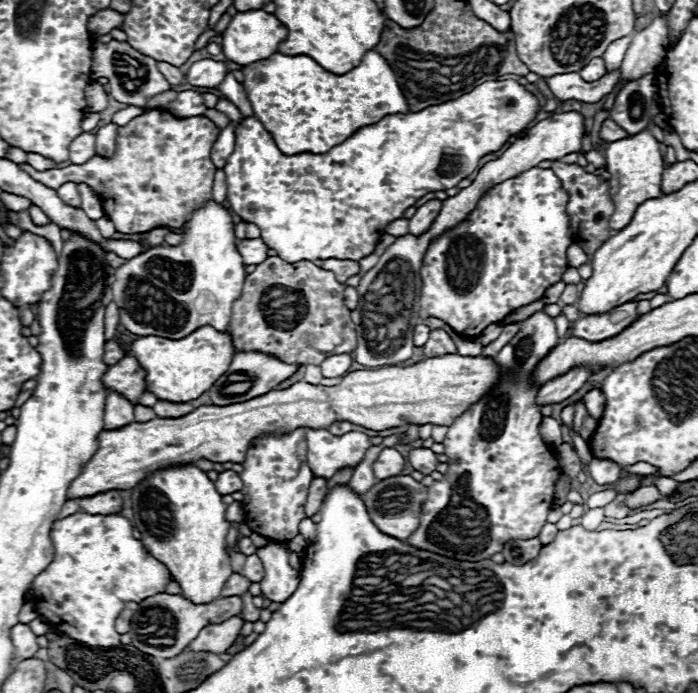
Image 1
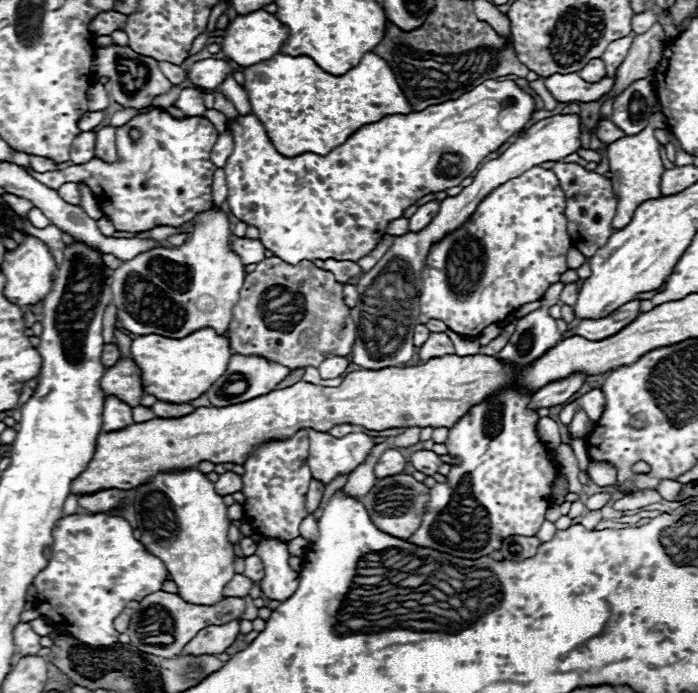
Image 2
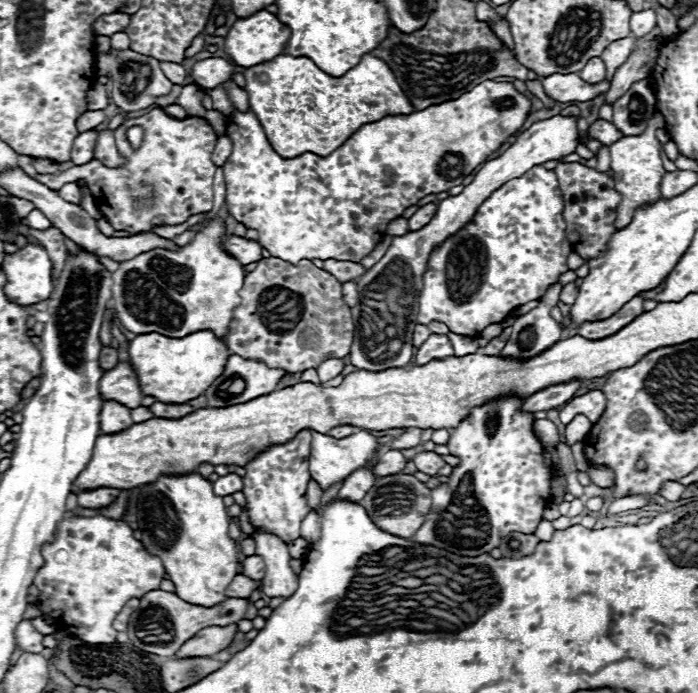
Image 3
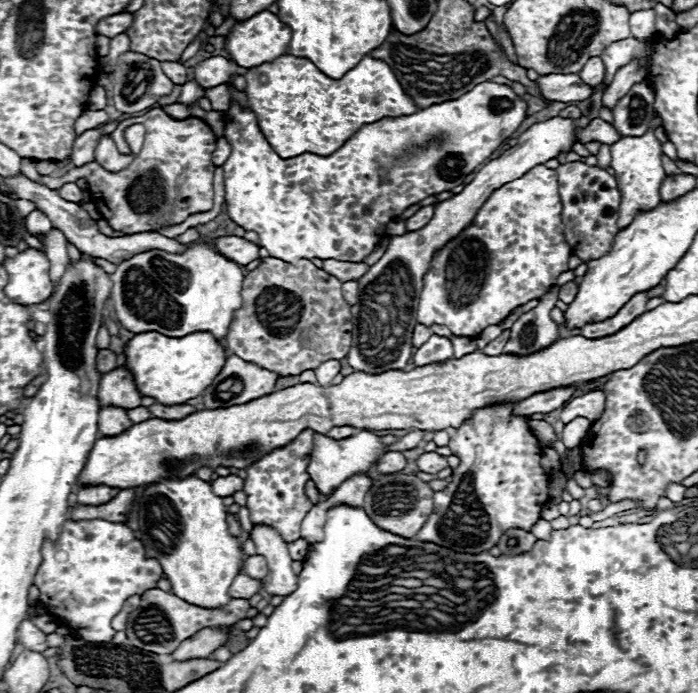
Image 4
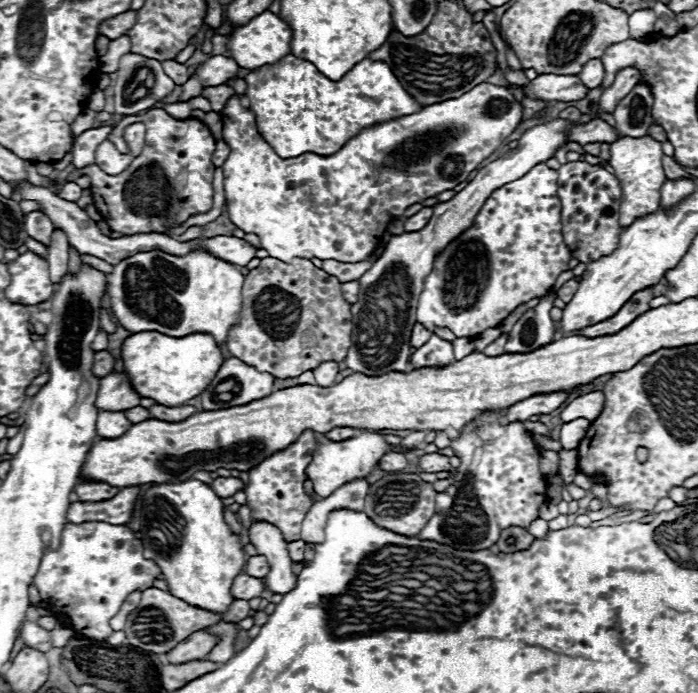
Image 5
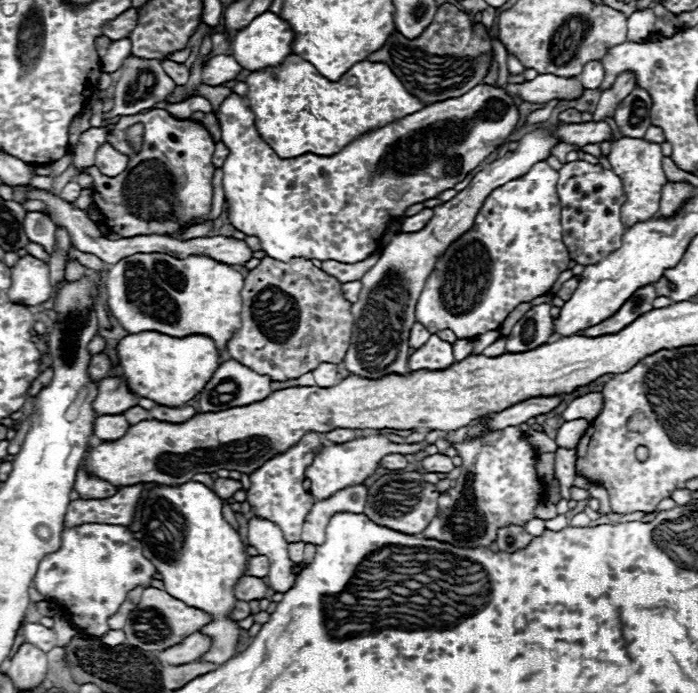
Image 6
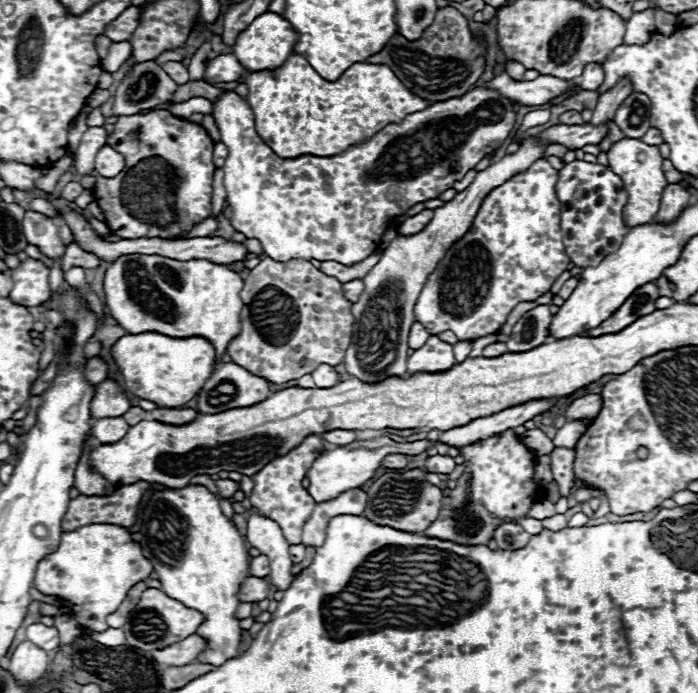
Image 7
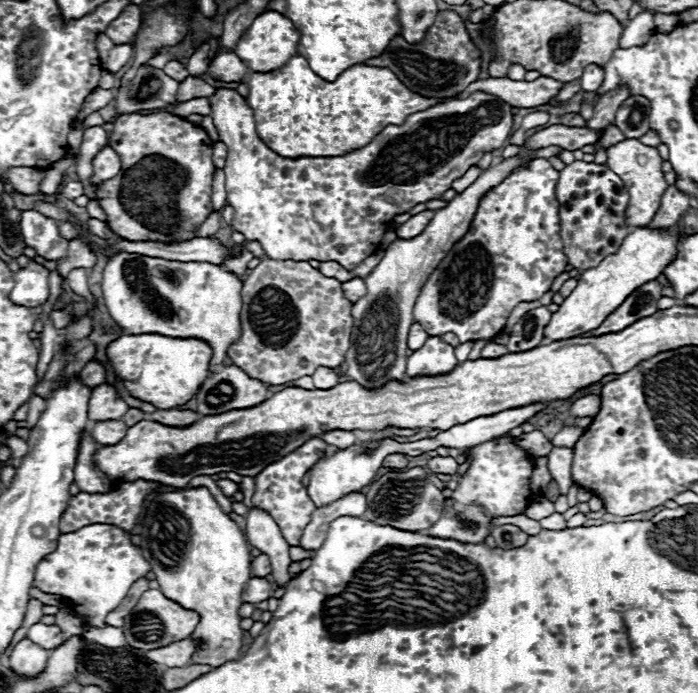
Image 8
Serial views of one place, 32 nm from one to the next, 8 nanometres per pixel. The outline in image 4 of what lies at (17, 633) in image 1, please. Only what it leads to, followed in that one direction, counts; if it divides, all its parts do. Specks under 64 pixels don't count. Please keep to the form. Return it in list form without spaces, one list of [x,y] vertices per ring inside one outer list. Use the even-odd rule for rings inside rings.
[[[24,620],[20,626],[18,626],[18,640],[24,644],[24,648],[28,650],[36,650],[36,652],[44,652],[48,650],[48,644],[46,644],[46,632],[42,632],[40,628],[36,628],[30,620]]]

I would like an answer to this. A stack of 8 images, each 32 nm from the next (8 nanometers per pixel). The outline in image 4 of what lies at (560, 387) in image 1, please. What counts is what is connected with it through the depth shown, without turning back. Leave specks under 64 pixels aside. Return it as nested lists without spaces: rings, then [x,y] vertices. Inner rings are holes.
[[[576,386],[570,388],[556,388],[556,390],[548,390],[548,392],[540,392],[534,394],[522,402],[518,402],[512,410],[512,416],[522,416],[528,418],[532,414],[548,414],[556,408],[560,408],[566,400],[570,400],[572,392],[576,390]]]

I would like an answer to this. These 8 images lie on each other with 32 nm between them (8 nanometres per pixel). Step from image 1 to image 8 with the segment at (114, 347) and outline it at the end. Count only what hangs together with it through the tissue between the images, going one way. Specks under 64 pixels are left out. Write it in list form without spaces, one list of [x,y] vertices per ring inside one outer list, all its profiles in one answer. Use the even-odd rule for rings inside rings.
[[[92,360],[92,362],[88,362],[88,364],[82,368],[82,372],[80,372],[80,382],[82,382],[84,386],[88,386],[88,388],[96,388],[96,386],[100,386],[100,384],[104,382],[104,376],[106,376],[104,366]]]

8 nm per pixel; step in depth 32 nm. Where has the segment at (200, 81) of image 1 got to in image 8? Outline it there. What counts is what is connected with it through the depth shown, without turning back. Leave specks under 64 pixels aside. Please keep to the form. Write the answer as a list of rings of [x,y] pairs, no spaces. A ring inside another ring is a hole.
[[[234,52],[218,54],[210,64],[210,74],[222,82],[242,82],[250,72],[252,70]]]

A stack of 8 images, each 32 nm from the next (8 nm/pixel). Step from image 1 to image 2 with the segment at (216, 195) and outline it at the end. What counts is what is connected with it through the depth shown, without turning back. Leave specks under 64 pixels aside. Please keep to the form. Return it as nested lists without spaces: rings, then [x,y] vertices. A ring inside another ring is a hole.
[[[218,168],[216,174],[214,174],[212,196],[214,196],[214,204],[216,204],[216,208],[220,208],[222,202],[226,202],[226,180],[224,180],[224,170],[222,170],[222,168]]]

